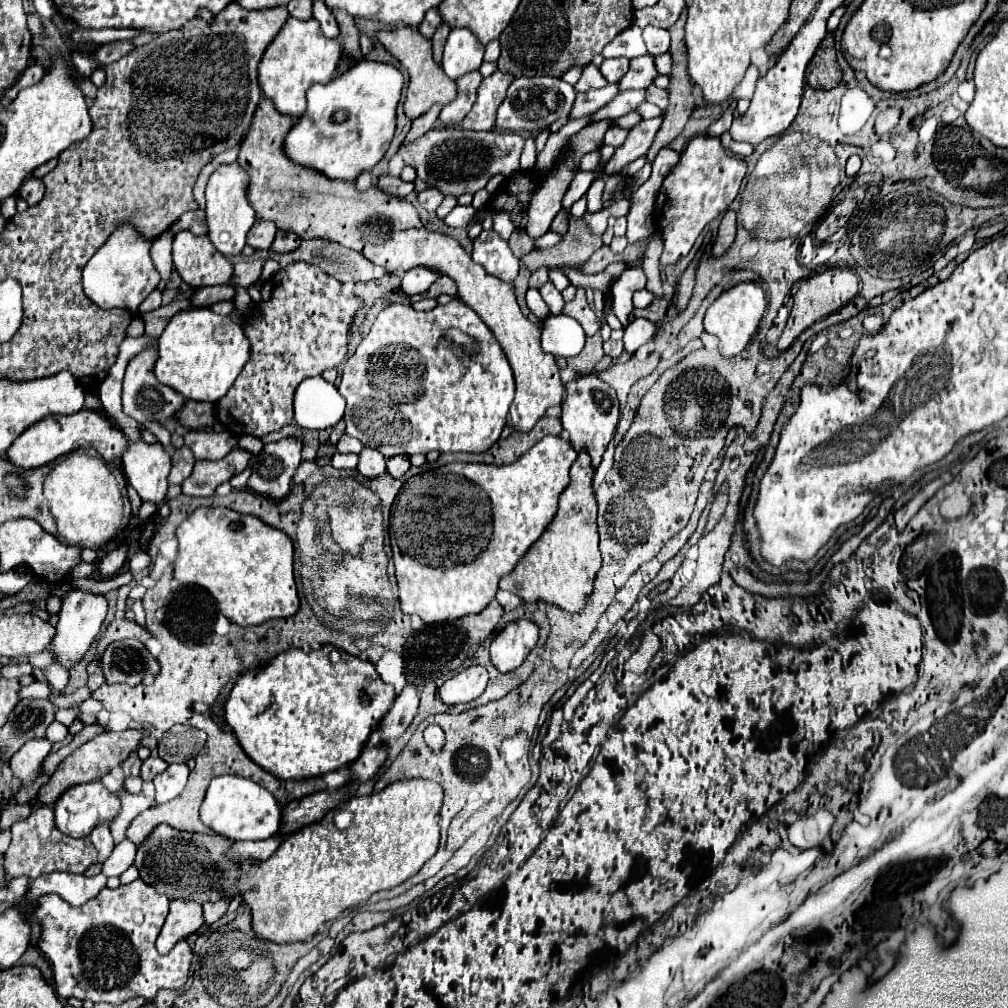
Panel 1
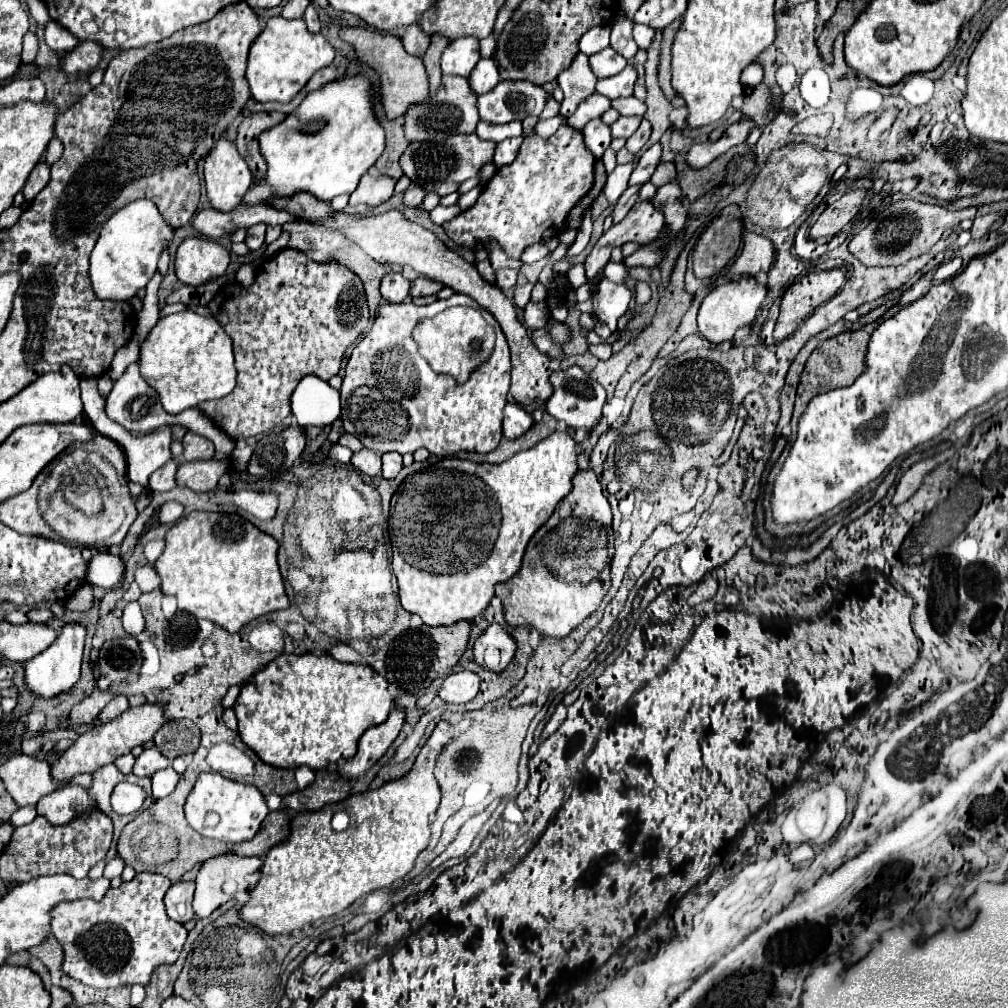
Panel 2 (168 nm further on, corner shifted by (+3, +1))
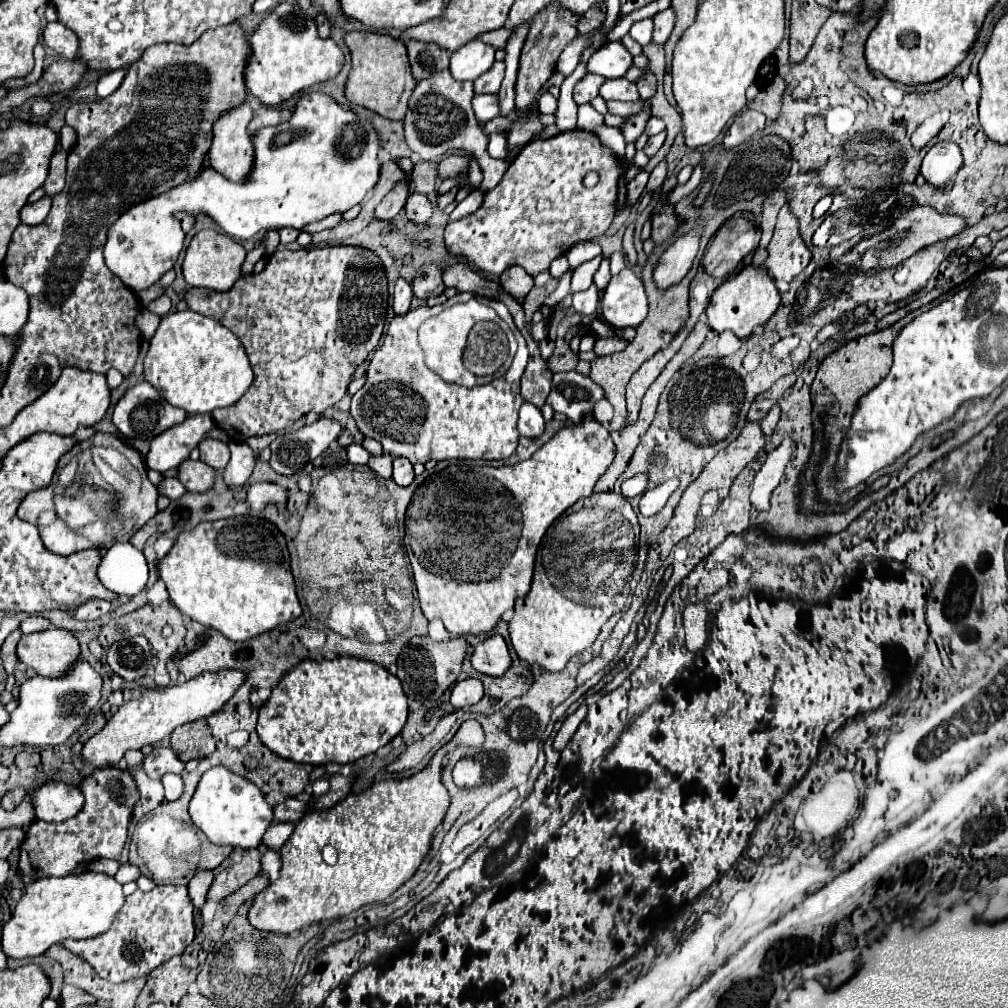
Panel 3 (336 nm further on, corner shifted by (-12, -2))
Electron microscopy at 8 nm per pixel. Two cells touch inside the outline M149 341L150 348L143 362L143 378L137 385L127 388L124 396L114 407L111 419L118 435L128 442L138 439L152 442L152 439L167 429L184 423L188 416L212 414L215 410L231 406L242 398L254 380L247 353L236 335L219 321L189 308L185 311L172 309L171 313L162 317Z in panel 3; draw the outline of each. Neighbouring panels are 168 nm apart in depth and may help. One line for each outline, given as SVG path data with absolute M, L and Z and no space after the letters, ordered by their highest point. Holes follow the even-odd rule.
M189 308L185 311L172 309L171 313L162 317L149 341L150 348L143 362L142 379L152 383L168 403L186 411L189 416L212 414L215 410L233 405L248 391L254 380L247 353L236 335L219 321L205 317Z
M143 379L137 382L132 388L127 388L124 396L121 397L112 415L112 422L121 438L128 442L145 439L152 442L157 435L163 434L167 429L171 429L179 423L184 423L188 413L180 408L173 407L164 399L163 395L152 386L152 383Z

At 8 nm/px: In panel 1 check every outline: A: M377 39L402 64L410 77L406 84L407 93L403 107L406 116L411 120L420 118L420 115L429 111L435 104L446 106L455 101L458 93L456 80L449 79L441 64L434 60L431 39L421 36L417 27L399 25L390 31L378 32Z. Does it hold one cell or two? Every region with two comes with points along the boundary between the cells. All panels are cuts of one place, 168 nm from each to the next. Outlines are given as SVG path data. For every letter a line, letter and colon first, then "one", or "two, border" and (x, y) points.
A: one

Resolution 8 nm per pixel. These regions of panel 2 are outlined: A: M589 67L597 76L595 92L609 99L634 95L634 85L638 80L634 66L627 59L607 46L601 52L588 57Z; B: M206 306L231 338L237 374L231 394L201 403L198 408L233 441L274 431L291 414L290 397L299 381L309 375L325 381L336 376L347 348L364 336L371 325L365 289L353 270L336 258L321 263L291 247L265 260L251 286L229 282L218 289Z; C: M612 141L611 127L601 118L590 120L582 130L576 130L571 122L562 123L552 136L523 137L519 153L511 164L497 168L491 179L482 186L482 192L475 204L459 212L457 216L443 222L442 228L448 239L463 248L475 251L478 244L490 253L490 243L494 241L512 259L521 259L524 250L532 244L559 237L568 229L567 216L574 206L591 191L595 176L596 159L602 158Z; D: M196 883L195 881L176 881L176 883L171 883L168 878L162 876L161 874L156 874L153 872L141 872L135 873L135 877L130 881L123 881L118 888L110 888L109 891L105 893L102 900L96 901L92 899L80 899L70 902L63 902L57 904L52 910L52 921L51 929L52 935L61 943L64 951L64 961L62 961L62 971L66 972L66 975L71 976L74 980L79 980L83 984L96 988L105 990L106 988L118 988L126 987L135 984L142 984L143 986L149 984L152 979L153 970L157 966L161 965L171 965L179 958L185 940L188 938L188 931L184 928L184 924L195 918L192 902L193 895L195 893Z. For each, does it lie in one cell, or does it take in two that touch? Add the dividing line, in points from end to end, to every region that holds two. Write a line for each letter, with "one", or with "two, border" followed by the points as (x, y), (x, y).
A: two, border (628, 65), (613, 75), (598, 79)
B: one
C: two, border (580, 131), (584, 145), (593, 154), (595, 159)
D: two, border (172, 883), (164, 894), (163, 905), (171, 919), (183, 924)

